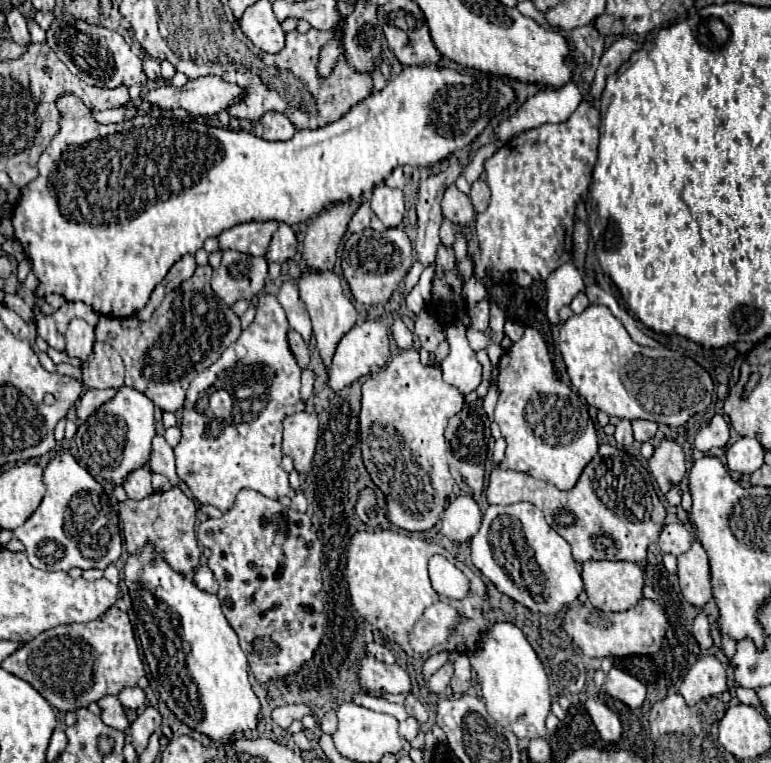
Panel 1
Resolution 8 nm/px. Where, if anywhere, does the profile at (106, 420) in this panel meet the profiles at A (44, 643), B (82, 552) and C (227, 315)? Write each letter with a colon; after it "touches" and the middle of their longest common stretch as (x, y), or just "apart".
A: apart
B: touches (89, 470)
C: touches (142, 393)

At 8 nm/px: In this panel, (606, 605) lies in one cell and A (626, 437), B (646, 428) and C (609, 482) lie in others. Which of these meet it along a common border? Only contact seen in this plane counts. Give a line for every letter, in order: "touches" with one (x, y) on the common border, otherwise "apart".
A: apart
B: apart
C: touches (611, 560)

